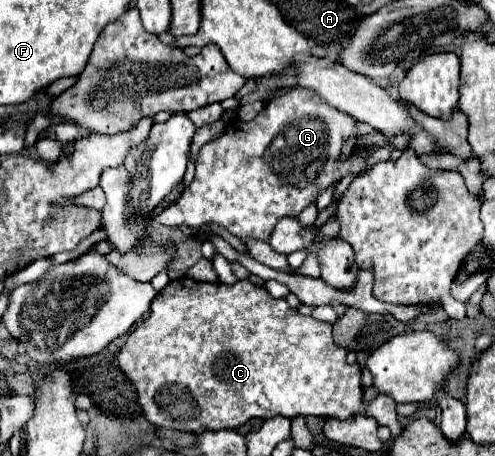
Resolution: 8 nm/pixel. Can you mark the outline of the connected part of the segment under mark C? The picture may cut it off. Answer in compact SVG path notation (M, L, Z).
M171 281L153 299L149 317L131 331L117 361L127 379L135 385L147 421L159 427L203 433L237 429L255 417L351 417L353 413L369 413L379 425L391 429L393 439L403 433L393 399L379 395L373 403L363 403L361 369L349 357L347 349L335 345L331 323L289 309L285 299L273 299L263 287L255 287L249 281L237 281L235 285Z

